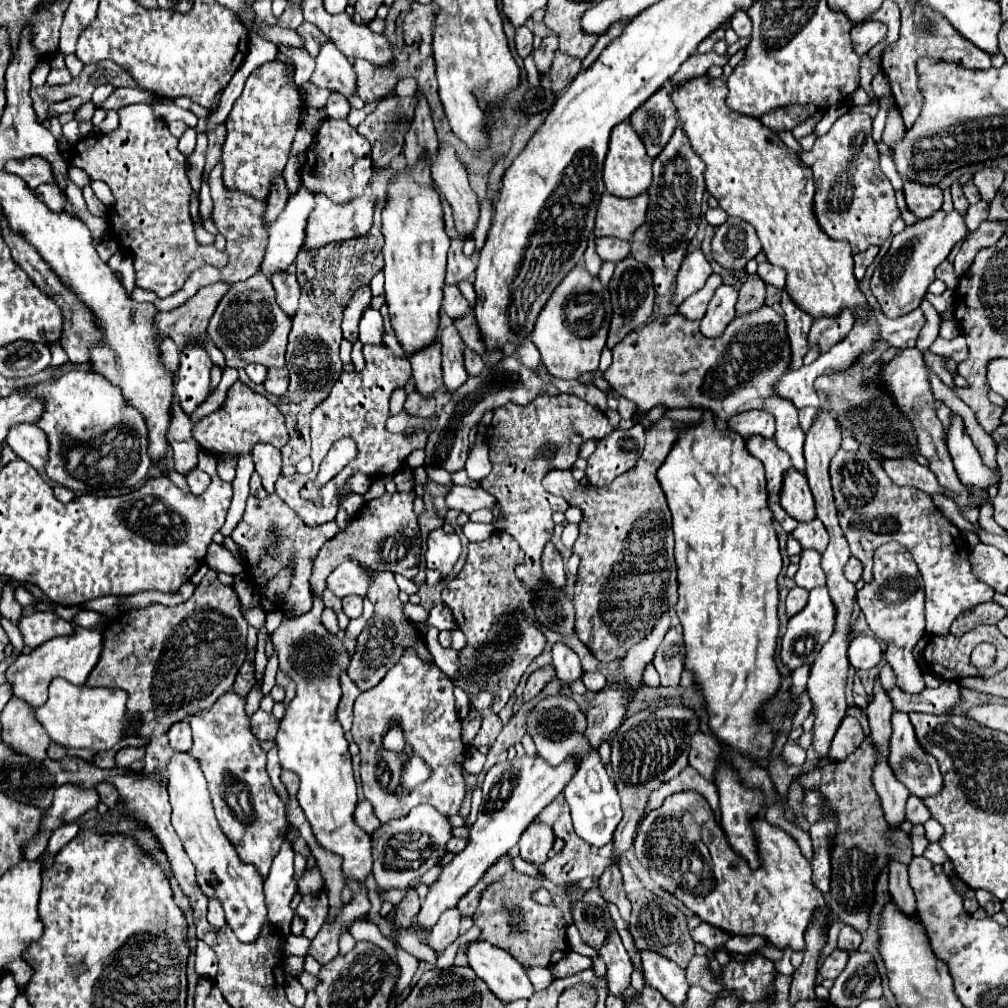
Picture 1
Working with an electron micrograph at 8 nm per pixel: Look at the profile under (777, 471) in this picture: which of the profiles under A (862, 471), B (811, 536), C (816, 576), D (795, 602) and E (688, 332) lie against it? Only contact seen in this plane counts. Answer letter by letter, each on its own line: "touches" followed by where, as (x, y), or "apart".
A: apart
B: apart
C: apart
D: apart
E: touches (783, 451)

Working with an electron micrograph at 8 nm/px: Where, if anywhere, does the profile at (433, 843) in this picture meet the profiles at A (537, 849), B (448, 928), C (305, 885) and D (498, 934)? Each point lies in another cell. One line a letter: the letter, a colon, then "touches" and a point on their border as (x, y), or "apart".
A: apart
B: apart
C: apart
D: apart

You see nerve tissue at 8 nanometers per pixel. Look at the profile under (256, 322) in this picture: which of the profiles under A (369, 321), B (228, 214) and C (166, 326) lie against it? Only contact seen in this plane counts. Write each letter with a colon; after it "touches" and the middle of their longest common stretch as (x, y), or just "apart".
A: apart
B: touches (245, 280)
C: touches (214, 310)

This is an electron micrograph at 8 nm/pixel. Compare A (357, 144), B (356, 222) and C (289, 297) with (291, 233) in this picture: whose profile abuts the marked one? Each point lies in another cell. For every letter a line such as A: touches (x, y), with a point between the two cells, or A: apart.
A: touches (308, 188)
B: touches (308, 219)
C: touches (278, 271)

